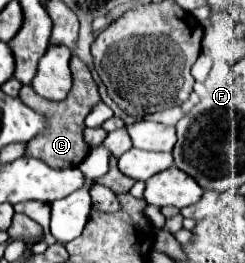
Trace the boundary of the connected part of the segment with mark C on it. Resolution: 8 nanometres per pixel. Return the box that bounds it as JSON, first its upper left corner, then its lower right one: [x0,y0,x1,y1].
[19,56,99,168]

